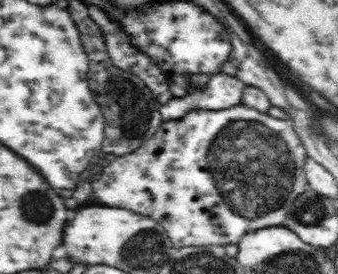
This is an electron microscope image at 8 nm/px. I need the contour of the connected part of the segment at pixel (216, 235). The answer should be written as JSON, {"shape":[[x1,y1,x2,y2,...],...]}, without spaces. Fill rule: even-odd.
{"shape":[[240,103,225,110,191,110,183,118,177,120,162,121,156,134,148,139,140,148,130,154,118,157,109,166,98,169,92,178,92,189,94,197,101,201,101,206,128,208,131,211,152,216,161,222,167,231,168,239,175,248,183,246,226,246,227,244,238,244,241,236,245,236,251,230,259,230,263,226,283,226,285,218,291,214,293,202,299,194,309,190,308,181,304,172,304,165,308,158,303,142,295,134,291,120,279,120,273,116,267,116,265,111,259,111,255,107]]}

